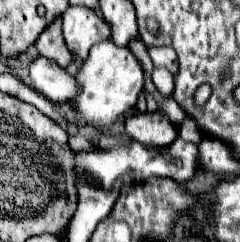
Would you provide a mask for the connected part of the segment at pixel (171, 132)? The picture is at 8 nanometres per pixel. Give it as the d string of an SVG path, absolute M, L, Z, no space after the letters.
M162 110L134 114L126 120L126 132L148 148L168 146L178 138L178 124L172 122Z

